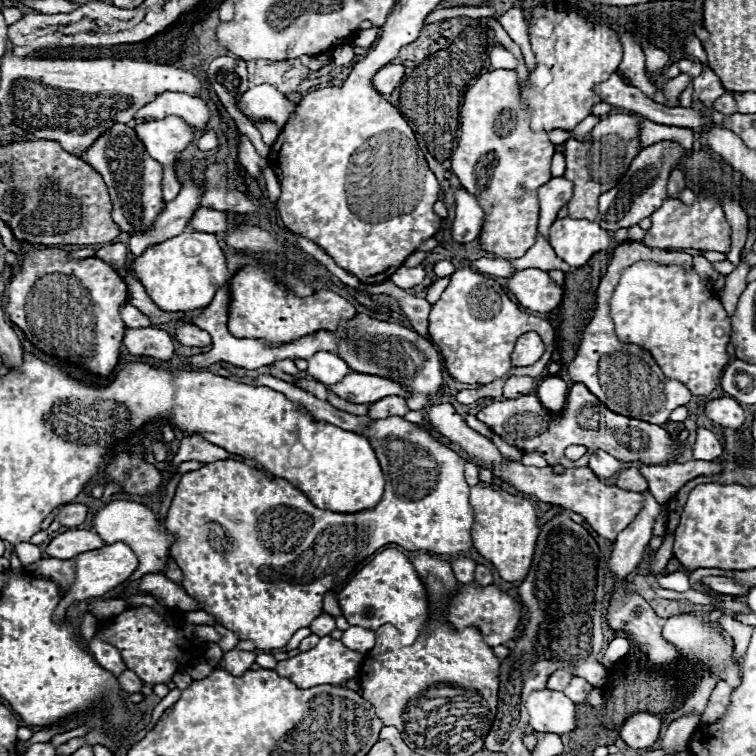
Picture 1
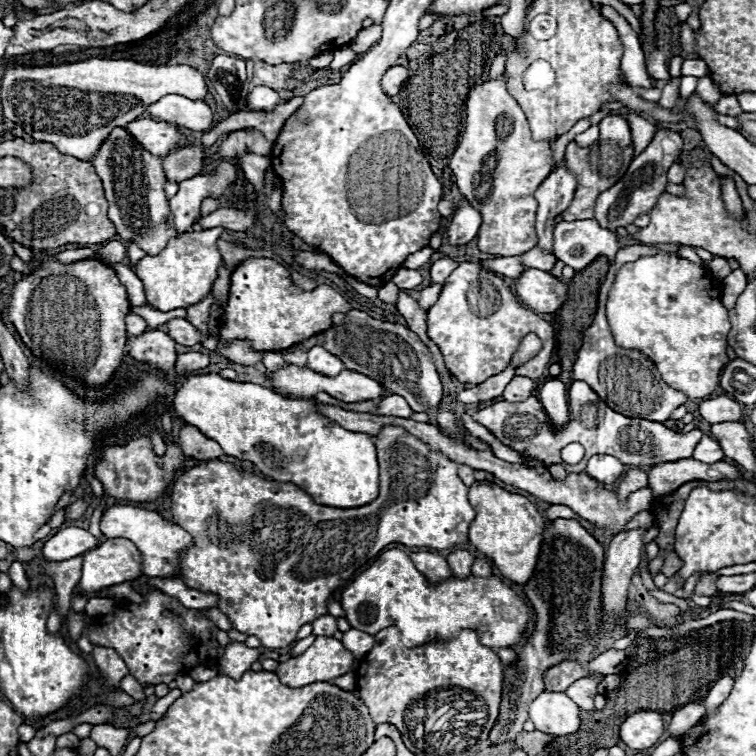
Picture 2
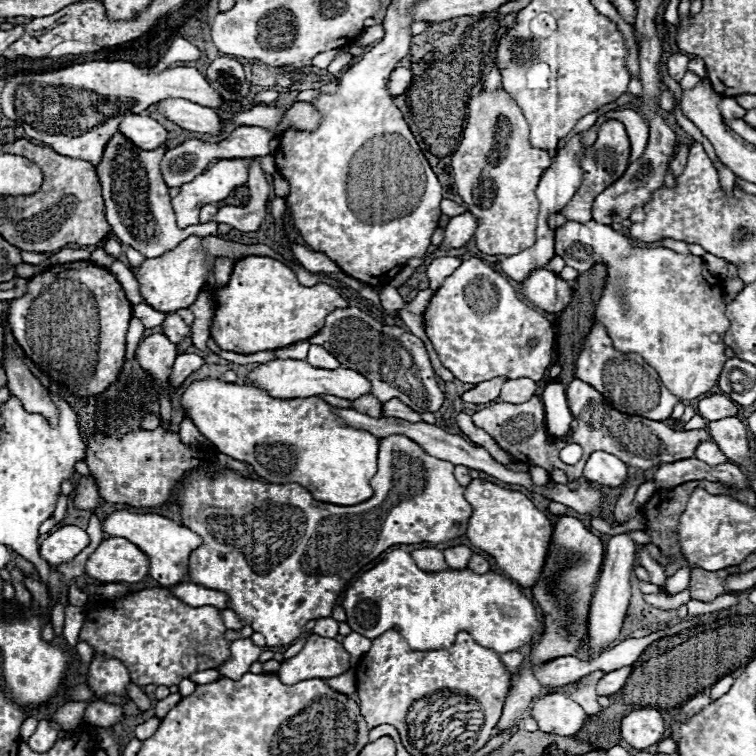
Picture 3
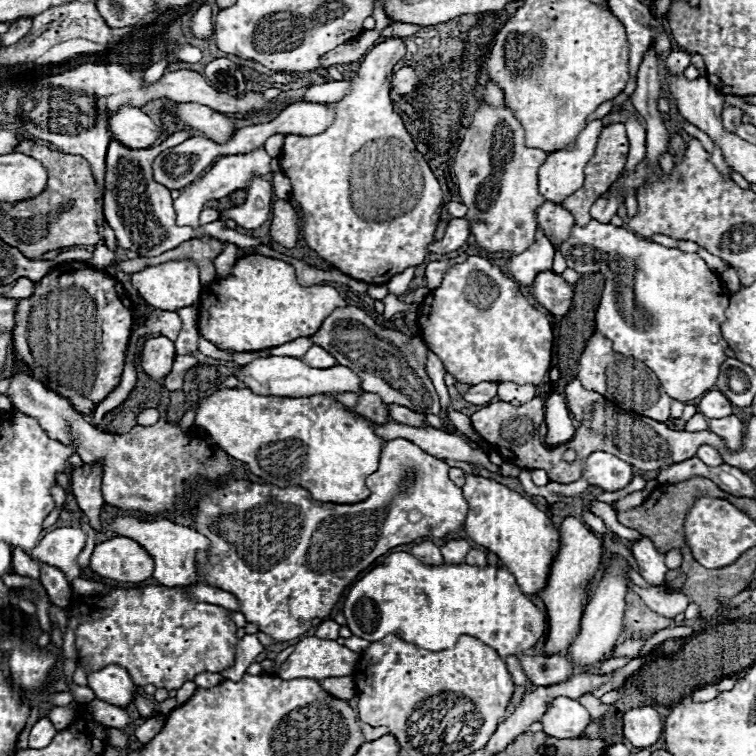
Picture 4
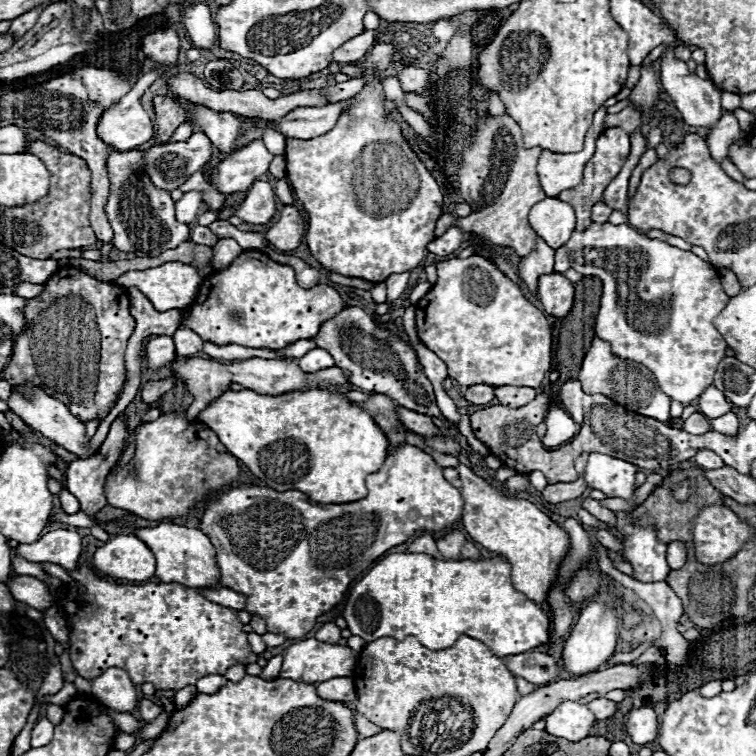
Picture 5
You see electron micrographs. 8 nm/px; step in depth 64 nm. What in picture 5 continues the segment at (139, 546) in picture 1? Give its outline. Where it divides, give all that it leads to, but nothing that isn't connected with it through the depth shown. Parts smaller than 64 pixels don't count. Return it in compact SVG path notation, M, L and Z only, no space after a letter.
M160 522L158 526L152 528L134 528L128 526L122 530L124 534L134 534L138 536L154 554L156 558L156 576L170 584L182 584L188 588L214 588L218 586L218 568L216 568L216 552L214 546L210 544L210 538L196 530L196 528L186 528L186 526L178 526L172 522Z

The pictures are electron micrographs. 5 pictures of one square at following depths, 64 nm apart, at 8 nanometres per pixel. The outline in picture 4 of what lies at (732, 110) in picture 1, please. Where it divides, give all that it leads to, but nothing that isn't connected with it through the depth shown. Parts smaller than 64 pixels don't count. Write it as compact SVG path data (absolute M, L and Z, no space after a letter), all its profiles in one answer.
M724 106L722 110L722 124L728 132L736 132L736 126L740 124L744 112L740 108L734 108L734 106Z

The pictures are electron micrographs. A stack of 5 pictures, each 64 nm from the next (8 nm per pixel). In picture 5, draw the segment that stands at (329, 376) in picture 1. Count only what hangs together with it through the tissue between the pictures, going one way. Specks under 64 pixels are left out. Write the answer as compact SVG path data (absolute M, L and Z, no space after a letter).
M314 348L306 356L302 356L298 360L298 364L306 372L316 372L316 370L322 370L322 368L332 368L334 366L334 360L332 360L332 356L326 350Z

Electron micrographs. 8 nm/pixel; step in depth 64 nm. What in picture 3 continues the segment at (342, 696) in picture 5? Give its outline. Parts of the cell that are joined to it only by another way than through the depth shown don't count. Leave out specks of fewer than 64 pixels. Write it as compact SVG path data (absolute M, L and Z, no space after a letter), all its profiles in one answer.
M344 672L342 676L334 676L334 678L328 678L326 684L330 684L334 690L342 692L342 694L354 694L356 692L356 678L354 678L354 672Z

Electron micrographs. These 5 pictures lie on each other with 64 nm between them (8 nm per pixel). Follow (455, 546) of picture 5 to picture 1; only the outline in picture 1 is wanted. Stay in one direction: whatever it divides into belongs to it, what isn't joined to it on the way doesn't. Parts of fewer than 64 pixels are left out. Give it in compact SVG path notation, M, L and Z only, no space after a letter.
M458 556L454 558L452 562L452 570L454 570L454 576L460 584L470 584L474 582L474 568L476 564L470 560L470 558L464 558L464 556Z

